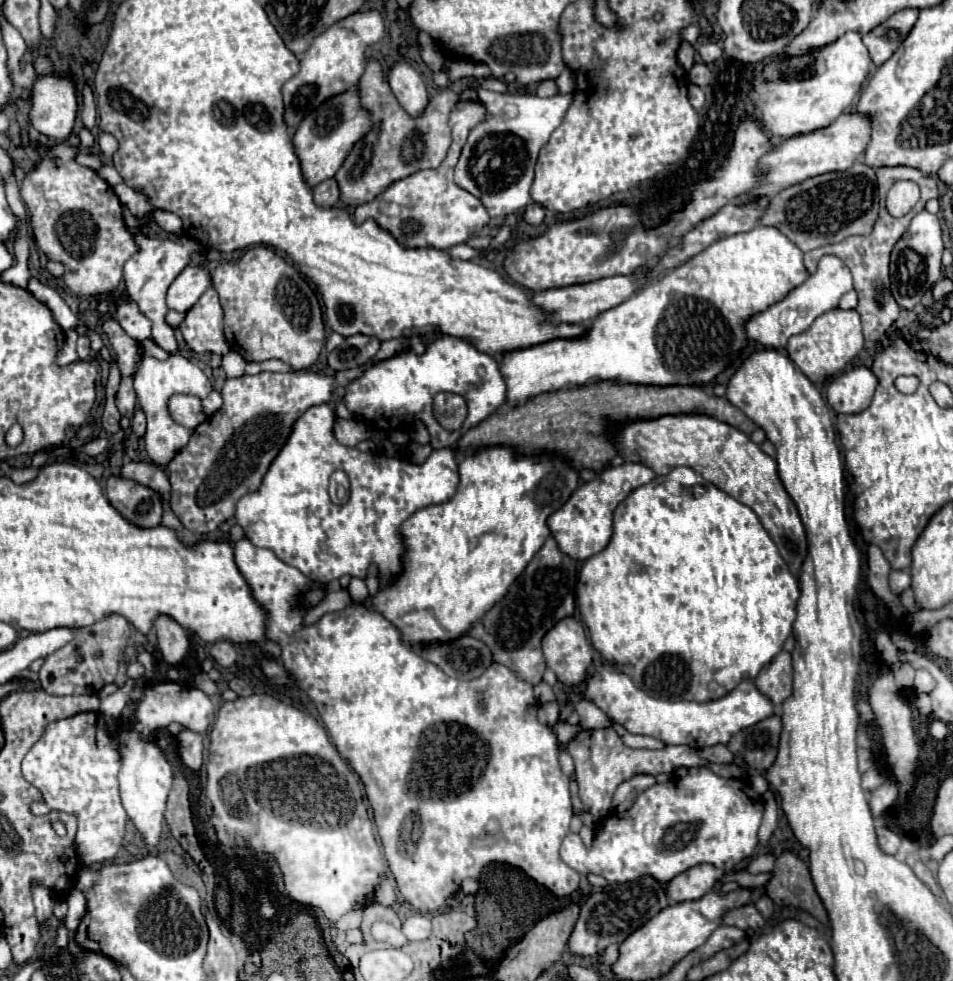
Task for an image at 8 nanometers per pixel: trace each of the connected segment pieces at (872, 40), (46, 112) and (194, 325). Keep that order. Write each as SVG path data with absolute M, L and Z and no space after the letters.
M917 8L901 10L863 36L863 44L867 46L875 66L881 66L885 60L893 56L893 52L901 46L901 42L911 32L917 16L919 16Z
M39 76L31 90L31 110L29 120L31 126L53 140L67 140L73 132L77 116L77 86L71 76Z
M207 288L197 304L187 312L181 322L181 332L187 346L195 352L229 352L223 336L223 310L213 288Z

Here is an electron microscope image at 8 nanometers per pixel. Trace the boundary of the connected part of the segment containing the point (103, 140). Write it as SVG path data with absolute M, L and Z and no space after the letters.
M101 132L97 142L99 142L99 148L103 150L103 154L105 154L107 158L111 158L111 156L115 154L115 150L117 150L117 140L115 140L111 134L105 134L105 132Z

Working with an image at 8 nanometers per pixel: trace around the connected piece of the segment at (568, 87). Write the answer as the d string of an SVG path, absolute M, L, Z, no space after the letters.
M563 70L561 76L555 80L555 84L557 84L557 88L559 88L559 94L571 94L571 92L573 92L573 86L575 86L571 70Z

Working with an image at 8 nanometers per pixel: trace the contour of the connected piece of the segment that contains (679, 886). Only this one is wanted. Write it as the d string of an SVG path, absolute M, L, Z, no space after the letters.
M697 864L695 868L689 868L687 872L675 876L667 884L667 894L673 902L685 902L685 900L699 900L707 892L711 892L717 882L723 878L723 870L715 868L713 864Z

